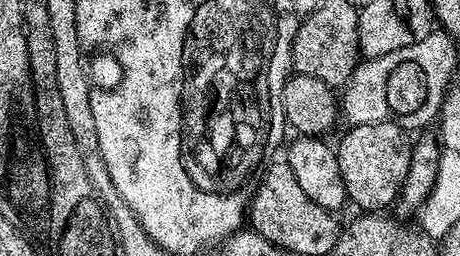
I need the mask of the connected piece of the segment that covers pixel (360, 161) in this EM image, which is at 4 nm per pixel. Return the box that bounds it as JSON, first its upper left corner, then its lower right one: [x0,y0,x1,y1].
[335,121,413,212]

